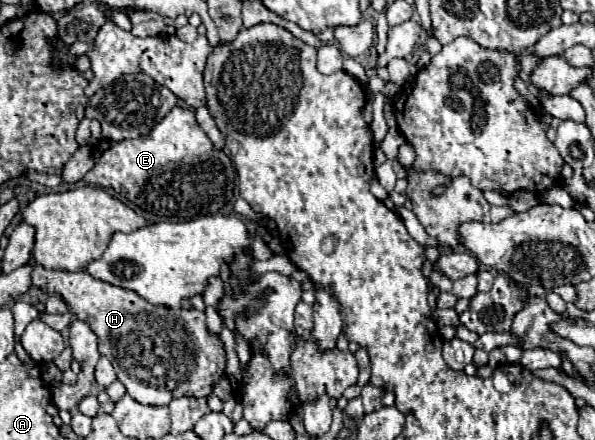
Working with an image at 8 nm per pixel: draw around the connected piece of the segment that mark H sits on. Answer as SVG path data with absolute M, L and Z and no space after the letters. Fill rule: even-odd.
M33 265L31 283L47 295L61 295L71 307L71 313L93 329L99 341L99 353L111 359L117 379L143 405L169 405L177 397L207 397L225 375L227 355L221 335L207 329L203 311L151 305L135 291L97 281L85 271L69 273Z

